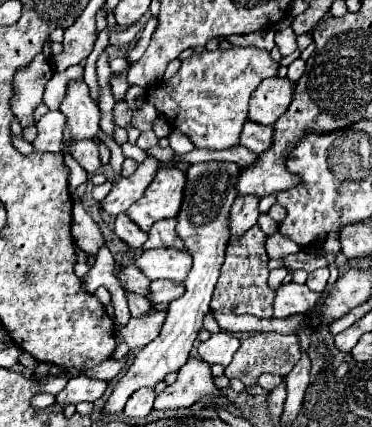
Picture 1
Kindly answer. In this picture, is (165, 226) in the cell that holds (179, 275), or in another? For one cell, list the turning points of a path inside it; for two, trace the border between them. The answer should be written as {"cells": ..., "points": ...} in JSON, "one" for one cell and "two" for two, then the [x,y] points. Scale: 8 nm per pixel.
{"cells":"two","points":[[142,250],[158,249],[159,247],[175,247],[175,249],[184,248]]}

